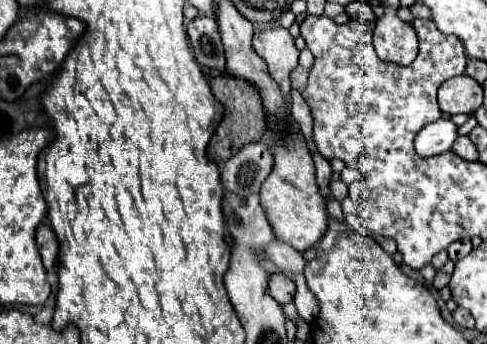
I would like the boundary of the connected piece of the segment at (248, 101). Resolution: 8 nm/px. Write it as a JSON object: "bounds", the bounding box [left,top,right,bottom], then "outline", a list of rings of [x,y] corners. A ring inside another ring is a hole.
{"bounds":[206,74,266,164],"outline":[[[220,74],[220,76],[210,80],[210,88],[212,88],[214,98],[224,106],[224,120],[218,126],[216,134],[212,136],[212,150],[208,146],[206,154],[212,162],[224,164],[226,160],[230,160],[246,144],[262,140],[262,136],[266,132],[266,116],[264,116],[260,96],[256,94],[256,90],[246,80],[234,80],[226,74]]]}

